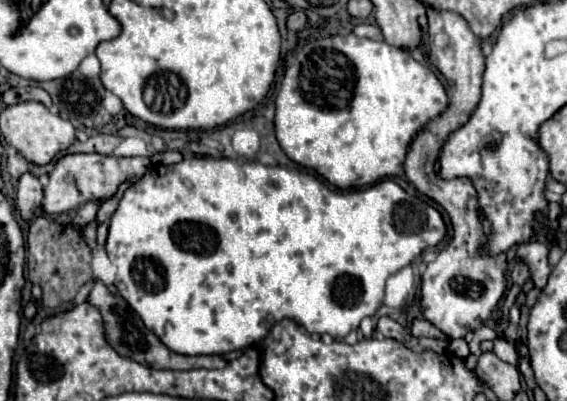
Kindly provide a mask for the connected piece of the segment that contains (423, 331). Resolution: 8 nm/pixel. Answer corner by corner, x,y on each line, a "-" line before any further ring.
414,319
410,327
414,337
434,337
434,339
448,339
442,331
438,331
430,321
426,319

